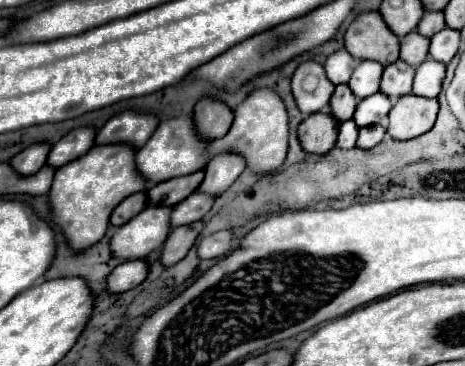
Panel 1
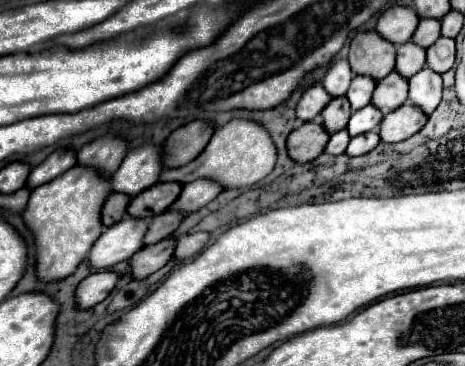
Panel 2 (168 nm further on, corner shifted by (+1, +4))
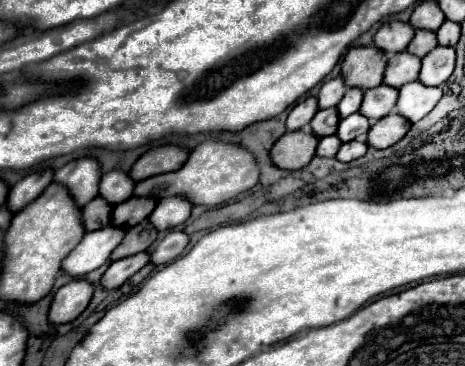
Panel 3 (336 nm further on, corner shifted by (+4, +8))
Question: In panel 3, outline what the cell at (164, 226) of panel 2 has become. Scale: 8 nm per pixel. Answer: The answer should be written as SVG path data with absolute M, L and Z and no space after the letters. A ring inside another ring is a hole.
M144 220L132 228L128 228L122 244L112 252L110 260L120 260L124 256L132 256L138 252L144 252L152 246L152 242L158 238L158 230L150 224L150 220Z

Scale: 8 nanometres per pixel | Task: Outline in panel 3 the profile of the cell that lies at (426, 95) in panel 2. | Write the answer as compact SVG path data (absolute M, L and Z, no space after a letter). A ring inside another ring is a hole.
M414 80L400 88L396 112L408 118L410 122L418 122L438 104L440 98L442 98L440 86L424 86L418 80Z

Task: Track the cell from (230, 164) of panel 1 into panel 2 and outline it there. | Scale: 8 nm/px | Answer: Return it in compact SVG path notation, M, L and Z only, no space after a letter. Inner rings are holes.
M195 180L187 186L183 186L179 198L175 200L175 210L179 210L183 216L189 216L193 212L197 212L199 208L207 206L217 194L221 192L221 188L215 182L209 180Z

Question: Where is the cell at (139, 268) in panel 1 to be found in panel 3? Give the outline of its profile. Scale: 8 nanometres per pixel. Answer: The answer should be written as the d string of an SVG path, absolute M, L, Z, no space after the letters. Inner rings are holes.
M74 278L72 282L62 286L54 294L54 300L52 300L52 306L50 306L50 314L48 314L50 320L54 324L72 322L74 318L78 318L86 310L92 294L94 294L94 286L92 286L90 280Z

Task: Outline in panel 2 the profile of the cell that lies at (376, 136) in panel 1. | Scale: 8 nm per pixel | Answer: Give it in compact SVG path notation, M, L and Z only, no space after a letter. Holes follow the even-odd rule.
M367 132L367 134L351 138L345 154L347 156L363 156L363 154L371 152L377 144L379 144L379 134L377 132Z

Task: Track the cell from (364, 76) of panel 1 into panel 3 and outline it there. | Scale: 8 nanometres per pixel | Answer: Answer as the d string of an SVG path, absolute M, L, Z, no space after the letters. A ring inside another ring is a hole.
M348 88L348 90L346 90L344 98L342 98L340 104L338 104L340 118L346 118L346 116L350 116L350 114L354 114L354 112L360 110L362 94L364 94L364 90L360 90L360 88Z

